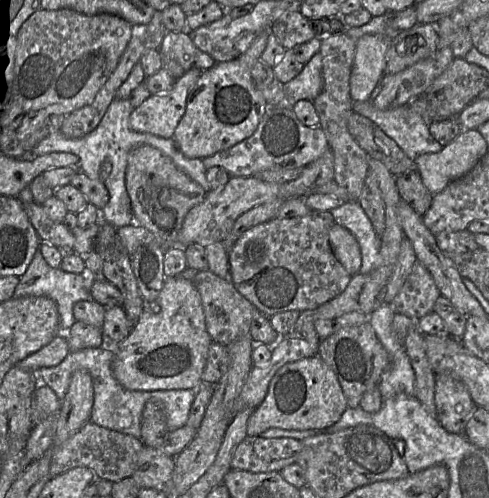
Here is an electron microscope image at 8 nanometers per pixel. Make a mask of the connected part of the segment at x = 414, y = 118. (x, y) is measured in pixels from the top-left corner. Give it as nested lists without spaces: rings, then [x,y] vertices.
[[[380,83],[369,100],[353,101],[352,110],[371,119],[412,160],[428,153],[437,153],[443,146],[429,131],[429,123],[407,104],[386,110],[377,109],[372,99],[380,92]]]

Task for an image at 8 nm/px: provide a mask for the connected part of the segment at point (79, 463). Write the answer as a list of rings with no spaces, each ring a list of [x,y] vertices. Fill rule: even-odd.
[[[87,422],[74,436],[59,446],[52,445],[50,477],[53,478],[76,467],[91,469],[96,477],[118,482],[132,476],[137,468],[140,451],[144,444],[132,435]]]

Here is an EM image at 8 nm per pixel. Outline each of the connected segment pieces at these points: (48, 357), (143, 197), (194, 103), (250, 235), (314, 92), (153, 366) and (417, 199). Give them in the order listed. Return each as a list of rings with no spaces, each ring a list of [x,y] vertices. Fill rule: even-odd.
[[[66,333],[57,335],[54,339],[42,347],[36,353],[20,360],[16,366],[28,371],[36,371],[41,368],[55,367],[70,353],[66,340]]]
[[[147,144],[130,151],[125,183],[135,223],[158,236],[164,243],[165,249],[177,246],[177,236],[187,213],[202,203],[206,196],[206,191],[178,169],[170,158]]]
[[[269,30],[262,32],[237,59],[217,62],[204,70],[189,93],[186,111],[172,137],[188,158],[204,159],[249,138],[256,131],[268,105],[255,85],[251,69],[266,48]]]
[[[318,210],[303,217],[273,218],[248,229],[228,251],[229,279],[267,317],[286,311],[315,310],[340,295],[352,278],[331,248],[329,231],[334,224],[330,211]]]
[[[318,53],[306,63],[299,75],[284,83],[286,106],[292,107],[297,101],[313,101],[322,91],[322,56]]]
[[[179,276],[165,277],[158,296],[144,308],[129,335],[112,345],[115,356],[111,364],[115,379],[132,391],[196,390],[202,383],[202,373],[213,340],[206,324],[201,296],[192,280]]]
[[[416,168],[396,176],[396,186],[401,199],[419,215],[423,216],[428,211],[434,195],[425,187]]]

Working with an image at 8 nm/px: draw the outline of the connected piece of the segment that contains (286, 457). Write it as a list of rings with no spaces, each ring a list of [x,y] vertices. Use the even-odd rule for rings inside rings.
[[[248,435],[233,452],[231,468],[250,472],[280,472],[296,462],[300,450],[301,441],[298,439]]]

